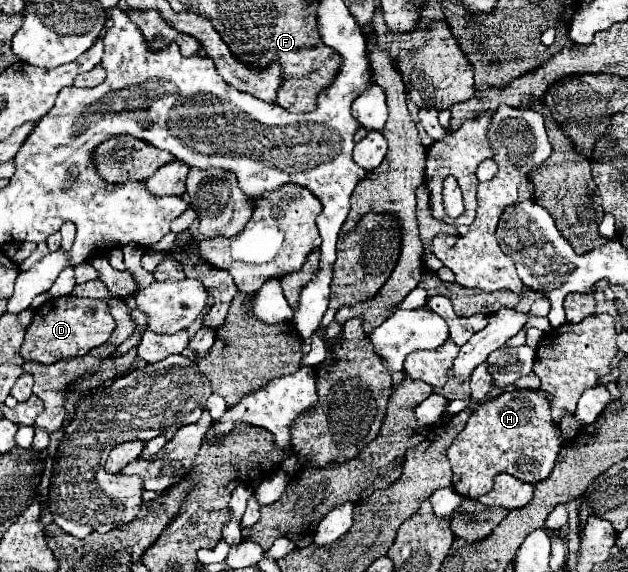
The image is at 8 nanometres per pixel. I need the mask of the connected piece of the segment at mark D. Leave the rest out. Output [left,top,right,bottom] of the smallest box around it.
[22,297,116,365]

